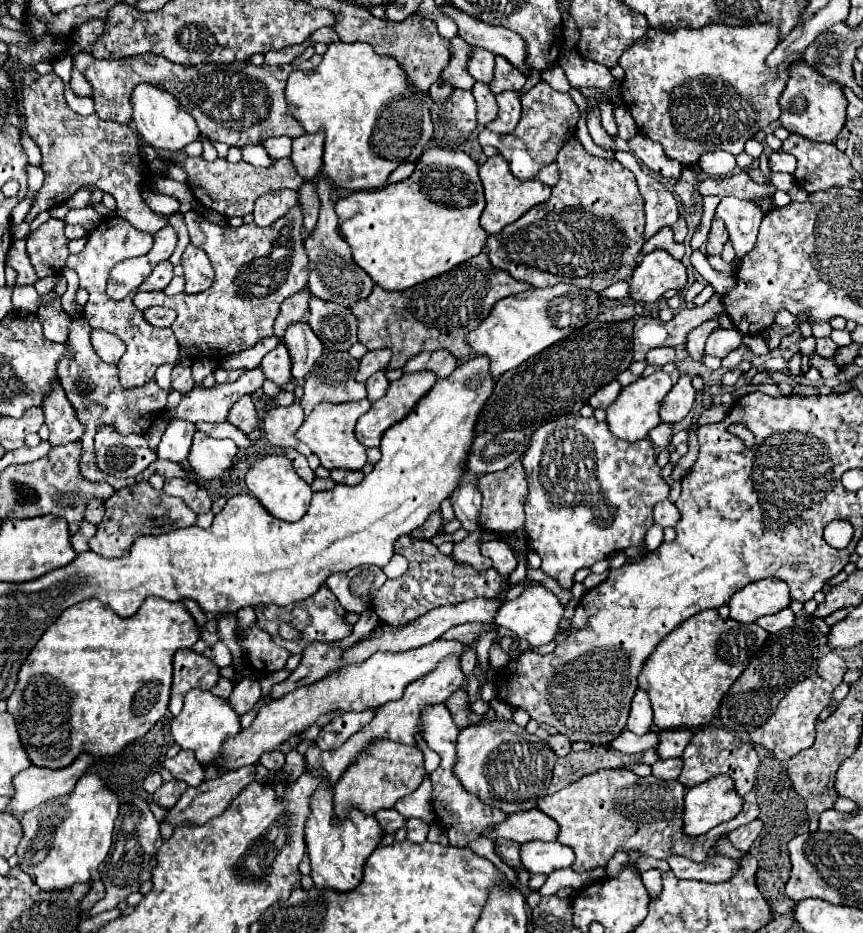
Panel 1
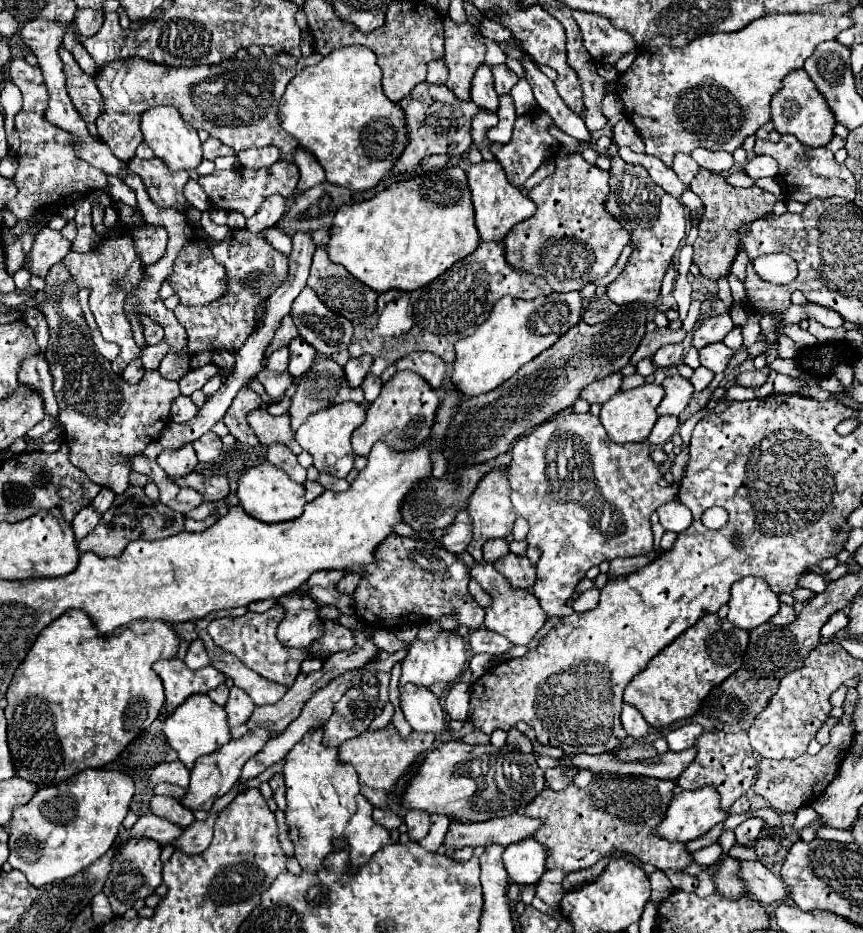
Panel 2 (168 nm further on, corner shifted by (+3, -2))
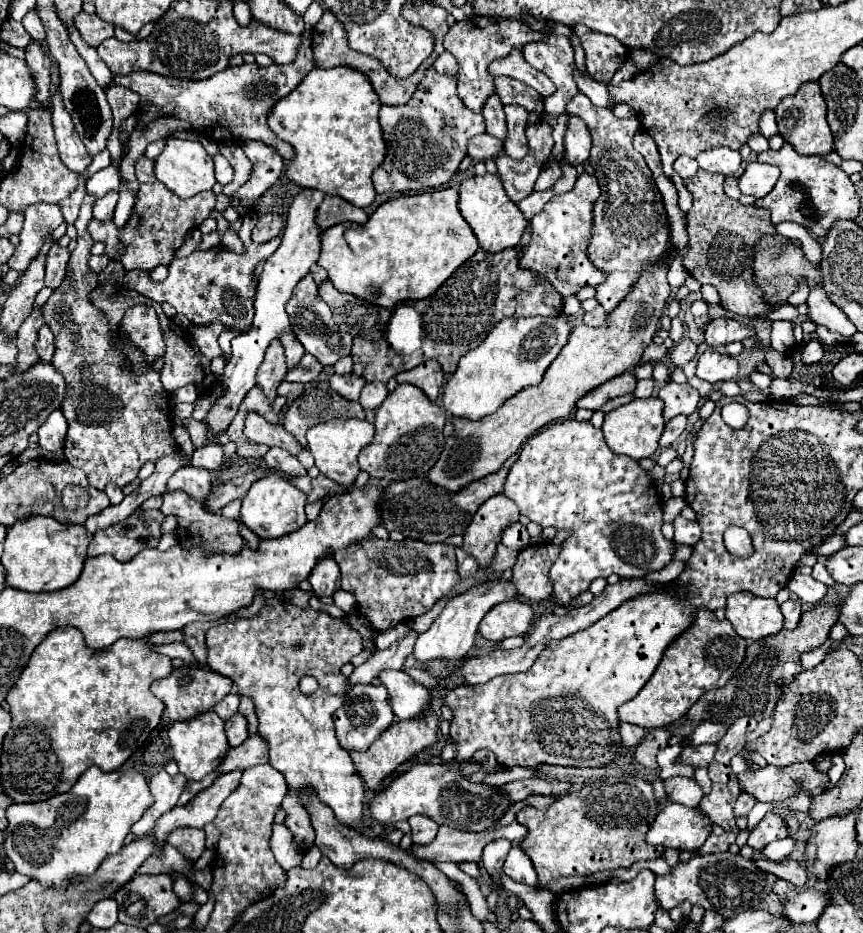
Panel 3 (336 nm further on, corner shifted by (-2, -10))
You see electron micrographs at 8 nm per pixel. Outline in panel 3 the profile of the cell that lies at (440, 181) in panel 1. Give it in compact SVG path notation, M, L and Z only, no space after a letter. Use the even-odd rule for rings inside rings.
M442 189L420 195L402 195L382 203L366 225L340 223L322 233L322 253L318 265L328 271L330 281L342 293L360 297L386 309L404 301L418 301L432 295L466 259L478 251L478 239L458 211L458 193Z

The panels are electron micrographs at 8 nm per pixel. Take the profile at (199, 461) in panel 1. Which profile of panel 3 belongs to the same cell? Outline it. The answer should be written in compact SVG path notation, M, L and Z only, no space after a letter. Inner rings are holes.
M206 445L206 447L196 449L192 455L192 465L208 469L208 471L218 469L222 465L222 461L224 461L222 445Z

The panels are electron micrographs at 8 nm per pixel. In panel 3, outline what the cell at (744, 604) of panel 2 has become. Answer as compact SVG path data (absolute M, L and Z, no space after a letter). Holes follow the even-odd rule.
M752 593L730 595L726 603L726 619L746 641L758 641L776 635L784 625L784 617L776 599L756 597Z

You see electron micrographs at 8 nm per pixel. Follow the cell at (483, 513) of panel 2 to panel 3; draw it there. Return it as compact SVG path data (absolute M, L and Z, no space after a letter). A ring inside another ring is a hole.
M494 495L494 499L482 503L464 531L464 551L472 555L480 567L488 567L496 553L496 545L502 539L502 531L510 523L516 523L518 515L518 507L506 495Z

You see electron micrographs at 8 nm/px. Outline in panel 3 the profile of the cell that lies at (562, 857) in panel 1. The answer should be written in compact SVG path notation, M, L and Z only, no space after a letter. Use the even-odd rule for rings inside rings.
M514 847L508 853L508 857L506 857L504 865L502 865L502 871L508 877L512 877L514 881L520 881L520 883L526 883L526 885L532 885L532 887L538 885L534 865L530 865L530 857L526 857L526 853L520 847Z

